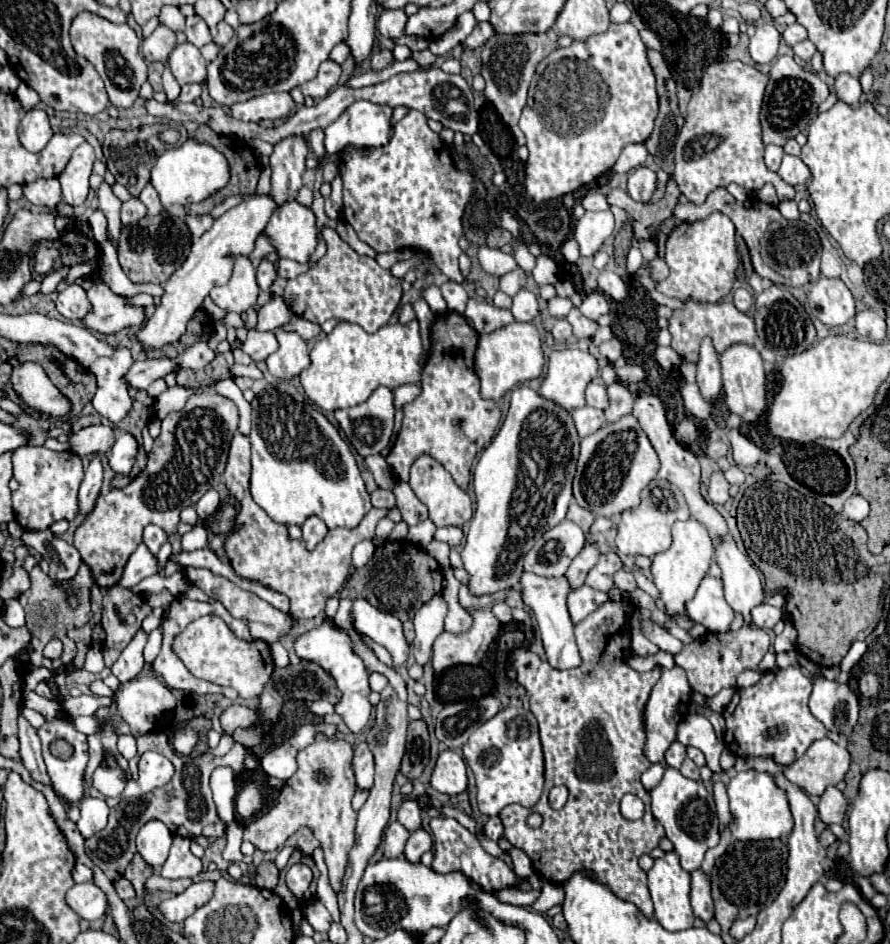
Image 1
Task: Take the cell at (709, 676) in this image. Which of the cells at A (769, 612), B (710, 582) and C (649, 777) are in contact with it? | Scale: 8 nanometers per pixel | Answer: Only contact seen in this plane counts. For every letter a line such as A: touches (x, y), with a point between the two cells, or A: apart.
A: touches (760, 628)
B: touches (717, 632)
C: apart

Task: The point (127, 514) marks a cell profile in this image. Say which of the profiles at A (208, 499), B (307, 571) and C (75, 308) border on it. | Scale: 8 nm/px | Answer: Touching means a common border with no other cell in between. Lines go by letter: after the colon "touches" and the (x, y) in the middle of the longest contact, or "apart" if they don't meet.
A: touches (202, 496)
B: touches (227, 456)
C: apart

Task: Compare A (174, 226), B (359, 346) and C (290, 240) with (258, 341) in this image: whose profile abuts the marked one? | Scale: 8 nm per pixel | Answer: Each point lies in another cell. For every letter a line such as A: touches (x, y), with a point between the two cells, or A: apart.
A: apart
B: apart
C: apart

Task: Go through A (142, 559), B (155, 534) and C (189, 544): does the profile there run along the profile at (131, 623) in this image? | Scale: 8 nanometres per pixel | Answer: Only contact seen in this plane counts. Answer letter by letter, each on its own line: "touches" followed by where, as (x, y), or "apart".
A: touches (122, 586)
B: apart
C: apart

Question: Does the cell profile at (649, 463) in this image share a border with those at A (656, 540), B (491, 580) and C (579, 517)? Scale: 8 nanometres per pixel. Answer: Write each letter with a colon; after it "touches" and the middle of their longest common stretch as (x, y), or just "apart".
A: touches (639, 498)
B: touches (575, 471)
C: touches (584, 508)

